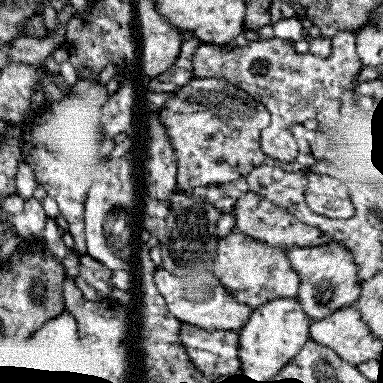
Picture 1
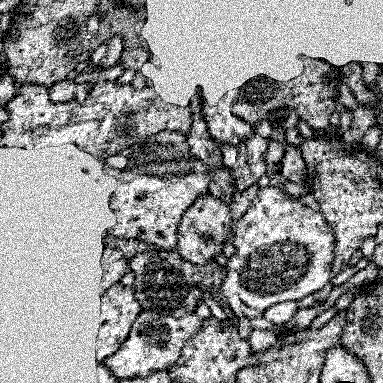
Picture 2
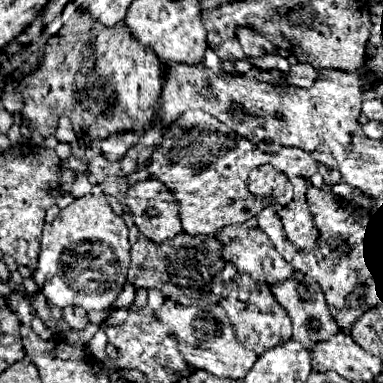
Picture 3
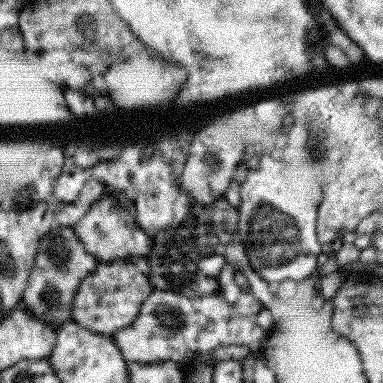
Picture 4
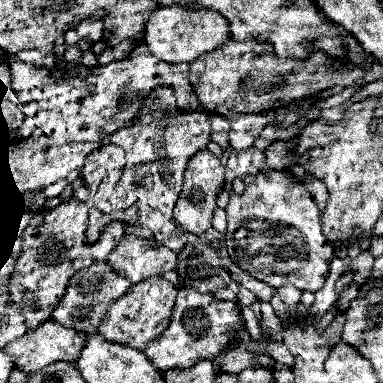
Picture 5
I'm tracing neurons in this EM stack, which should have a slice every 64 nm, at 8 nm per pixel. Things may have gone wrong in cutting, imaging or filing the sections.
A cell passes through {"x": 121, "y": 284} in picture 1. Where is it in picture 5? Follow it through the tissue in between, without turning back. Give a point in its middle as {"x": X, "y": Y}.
{"x": 290, "y": 296}

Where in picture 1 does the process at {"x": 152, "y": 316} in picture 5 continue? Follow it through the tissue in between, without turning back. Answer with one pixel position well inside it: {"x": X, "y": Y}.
{"x": 251, "y": 273}

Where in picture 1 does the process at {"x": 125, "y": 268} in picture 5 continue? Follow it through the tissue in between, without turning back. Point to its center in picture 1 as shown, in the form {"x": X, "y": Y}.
{"x": 255, "y": 215}

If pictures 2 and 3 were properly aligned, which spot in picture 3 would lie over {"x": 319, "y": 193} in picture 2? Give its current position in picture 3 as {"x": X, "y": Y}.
{"x": 48, "y": 200}

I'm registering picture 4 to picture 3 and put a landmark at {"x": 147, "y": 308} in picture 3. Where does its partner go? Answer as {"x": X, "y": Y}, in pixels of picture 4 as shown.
{"x": 217, "y": 274}

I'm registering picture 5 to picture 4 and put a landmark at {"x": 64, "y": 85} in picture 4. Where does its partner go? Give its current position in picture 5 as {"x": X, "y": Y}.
{"x": 33, "y": 49}

